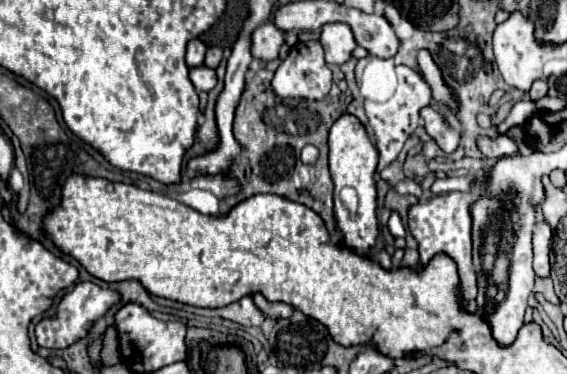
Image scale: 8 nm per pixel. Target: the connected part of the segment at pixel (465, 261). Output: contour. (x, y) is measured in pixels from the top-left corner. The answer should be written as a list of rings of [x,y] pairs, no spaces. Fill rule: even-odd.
[[[453,191],[429,201],[419,201],[417,205],[409,209],[409,229],[419,243],[419,261],[427,263],[437,253],[451,255],[459,269],[461,293],[465,301],[477,297],[477,277],[471,263],[471,213],[469,213],[469,205],[475,199],[477,199],[477,193]]]

